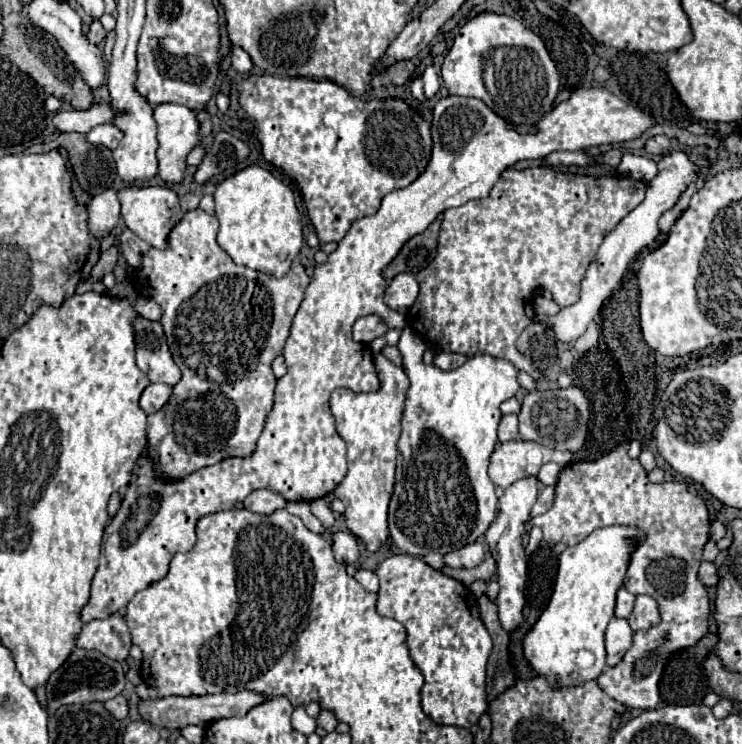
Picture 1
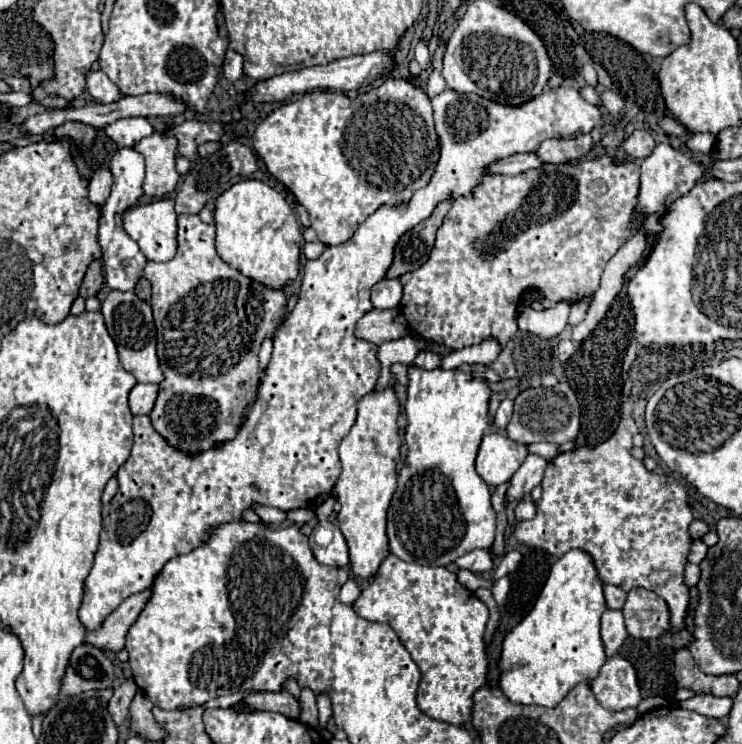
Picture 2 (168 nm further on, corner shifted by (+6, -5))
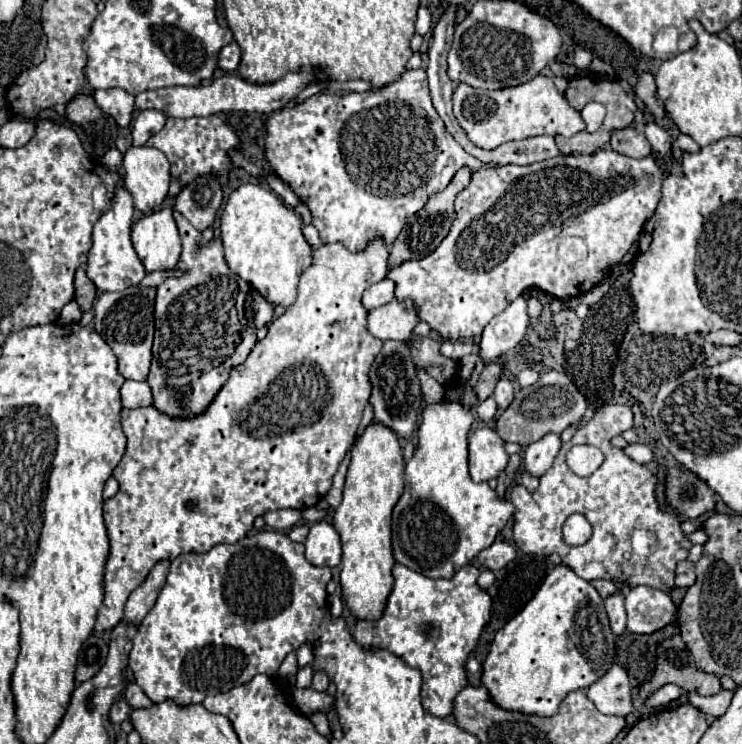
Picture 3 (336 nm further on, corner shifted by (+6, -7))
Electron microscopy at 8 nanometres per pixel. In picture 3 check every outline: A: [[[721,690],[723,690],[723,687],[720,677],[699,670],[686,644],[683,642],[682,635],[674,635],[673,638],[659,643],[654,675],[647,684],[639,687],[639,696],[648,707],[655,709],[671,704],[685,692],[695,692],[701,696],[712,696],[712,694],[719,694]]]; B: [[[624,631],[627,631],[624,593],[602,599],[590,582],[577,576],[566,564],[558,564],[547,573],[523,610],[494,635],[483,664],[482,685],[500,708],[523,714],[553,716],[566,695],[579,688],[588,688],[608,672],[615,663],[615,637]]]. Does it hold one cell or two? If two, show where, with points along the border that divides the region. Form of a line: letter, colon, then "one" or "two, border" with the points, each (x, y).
A: two, border (685, 691), (679, 685), (666, 683), (654, 691), (645, 701)
B: two, border (604, 599), (603, 608), (614, 637)

